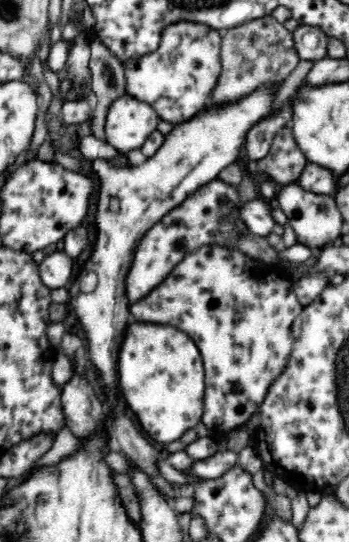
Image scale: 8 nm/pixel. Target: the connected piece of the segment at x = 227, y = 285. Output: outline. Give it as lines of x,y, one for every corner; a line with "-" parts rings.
206,244
186,254
156,290
152,289
148,296
131,306
138,322
172,324
196,342
206,370
201,422
209,432
215,429
228,432
244,425
259,410
272,383
284,372
294,348
292,324
304,307
295,295
294,282
278,265
265,265
238,248

